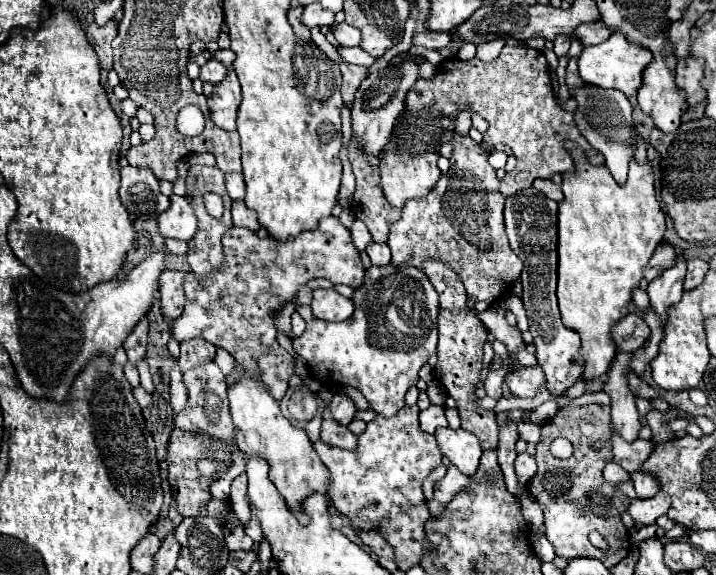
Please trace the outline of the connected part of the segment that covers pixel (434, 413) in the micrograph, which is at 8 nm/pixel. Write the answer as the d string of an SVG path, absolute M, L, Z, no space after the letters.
M429 406L427 410L419 412L419 422L421 422L421 430L423 432L433 434L439 426L447 426L445 408L443 406Z

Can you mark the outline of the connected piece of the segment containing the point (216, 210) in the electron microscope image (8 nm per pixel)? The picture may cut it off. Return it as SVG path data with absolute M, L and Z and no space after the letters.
M207 194L205 196L205 208L215 218L219 218L223 214L223 202L221 202L221 198L217 194Z

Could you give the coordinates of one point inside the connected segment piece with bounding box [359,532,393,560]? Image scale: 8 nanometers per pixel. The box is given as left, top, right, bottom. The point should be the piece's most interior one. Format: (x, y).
(374, 540)

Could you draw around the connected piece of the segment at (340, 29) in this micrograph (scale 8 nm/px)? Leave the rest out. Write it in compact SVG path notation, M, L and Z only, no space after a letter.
M341 22L341 24L333 24L331 26L333 34L335 34L335 40L341 44L341 46L359 46L361 42L361 32L353 26L349 26L347 22Z

